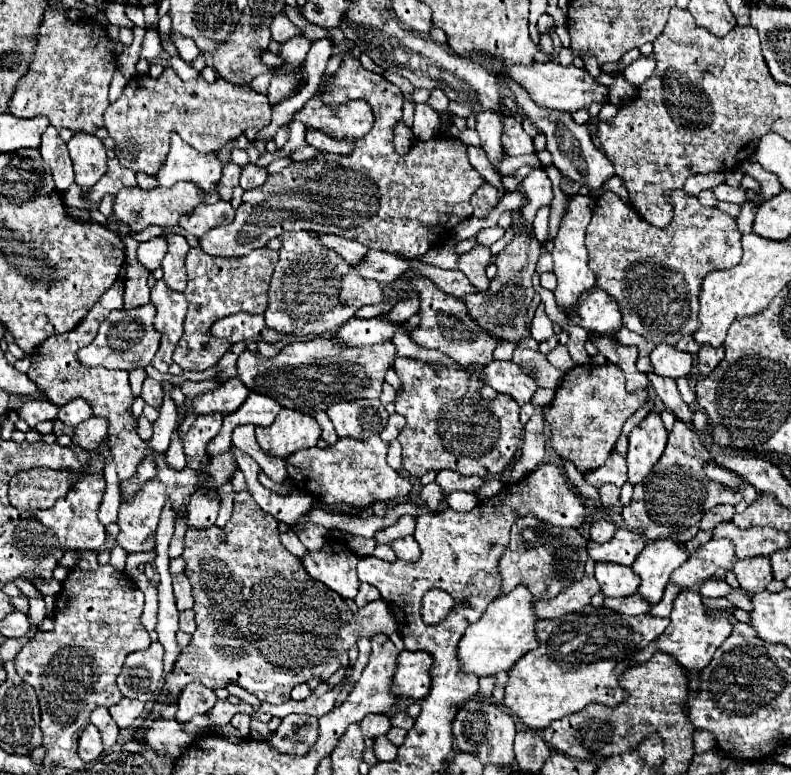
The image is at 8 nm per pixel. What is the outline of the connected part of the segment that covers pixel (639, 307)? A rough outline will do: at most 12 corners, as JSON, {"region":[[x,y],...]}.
{"region":[[615,193],[589,267],[647,341],[699,329],[709,271],[741,261],[735,219],[671,193],[649,225]]}

